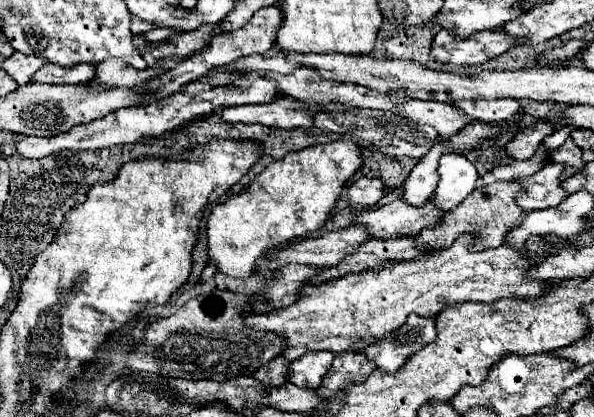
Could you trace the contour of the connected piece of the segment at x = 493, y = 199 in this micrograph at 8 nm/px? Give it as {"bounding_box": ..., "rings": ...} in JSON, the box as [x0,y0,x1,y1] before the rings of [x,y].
{"bounding_box":[439,182,527,250],"rings":[[[495,182],[489,186],[475,188],[473,194],[469,198],[465,198],[465,202],[461,202],[453,212],[449,212],[439,223],[447,226],[447,242],[449,242],[447,246],[467,232],[479,234],[475,250],[487,250],[487,248],[501,246],[501,242],[505,242],[505,236],[509,234],[509,230],[521,226],[521,222],[525,220],[525,214],[527,214],[515,202],[519,192],[521,192],[521,186],[517,182]]]}

